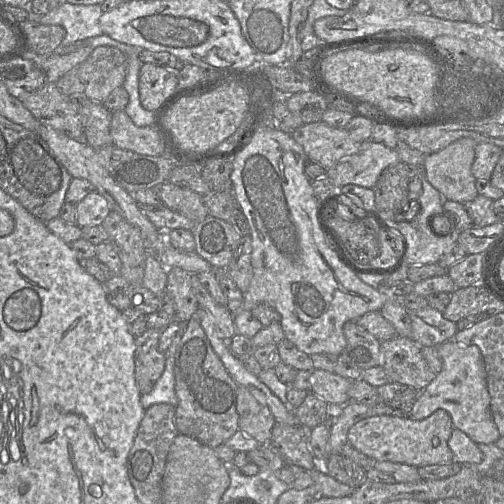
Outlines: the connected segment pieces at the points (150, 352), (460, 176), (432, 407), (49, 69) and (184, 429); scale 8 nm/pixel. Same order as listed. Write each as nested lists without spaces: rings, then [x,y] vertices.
[[[148,328],[135,338],[135,381],[141,395],[152,391],[165,368],[166,357],[158,349],[160,333]]]
[[[460,138],[425,158],[422,169],[426,179],[444,199],[464,204],[478,196],[471,172],[476,144],[472,138]]]
[[[446,341],[437,346],[443,366],[434,380],[422,390],[410,417],[423,420],[438,409],[446,410],[457,428],[475,443],[496,443],[501,437],[491,414],[491,397],[487,387],[486,366],[480,349],[475,345],[461,345]]]
[[[79,46],[67,54],[50,54],[46,57],[34,57],[37,65],[44,71],[46,81],[56,83],[64,74],[85,61],[94,49],[89,46]]]
[[[197,318],[186,323],[186,331],[175,353],[174,379],[177,397],[175,426],[179,434],[215,448],[239,430],[236,408],[239,385],[213,350]]]

